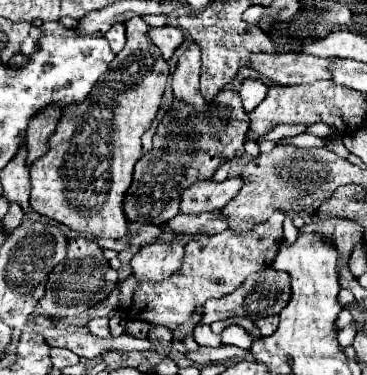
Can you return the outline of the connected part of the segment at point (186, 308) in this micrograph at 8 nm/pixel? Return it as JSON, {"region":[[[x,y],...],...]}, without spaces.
{"region":[[[275,211],[271,219],[263,223],[255,223],[251,231],[235,233],[233,229],[225,229],[213,237],[189,239],[185,243],[185,255],[181,267],[169,278],[153,283],[141,281],[137,277],[127,277],[121,283],[121,303],[117,309],[125,313],[127,319],[139,319],[153,325],[165,325],[175,329],[195,311],[197,305],[203,305],[211,297],[223,297],[233,293],[249,275],[265,271],[273,261],[277,247],[283,241],[283,211]]]}

